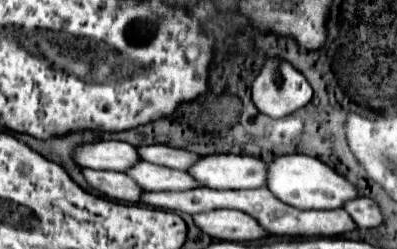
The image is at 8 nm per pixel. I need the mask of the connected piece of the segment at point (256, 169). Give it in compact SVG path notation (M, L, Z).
M211 154L187 170L201 186L213 190L241 190L265 186L265 162L253 156Z

